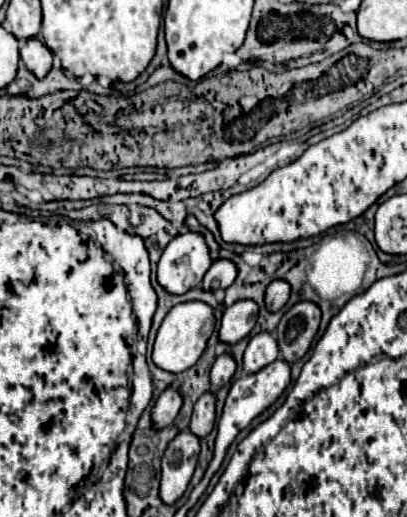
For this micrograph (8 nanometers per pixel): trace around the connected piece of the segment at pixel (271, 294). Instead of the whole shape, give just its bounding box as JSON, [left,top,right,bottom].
[264,279,290,313]

